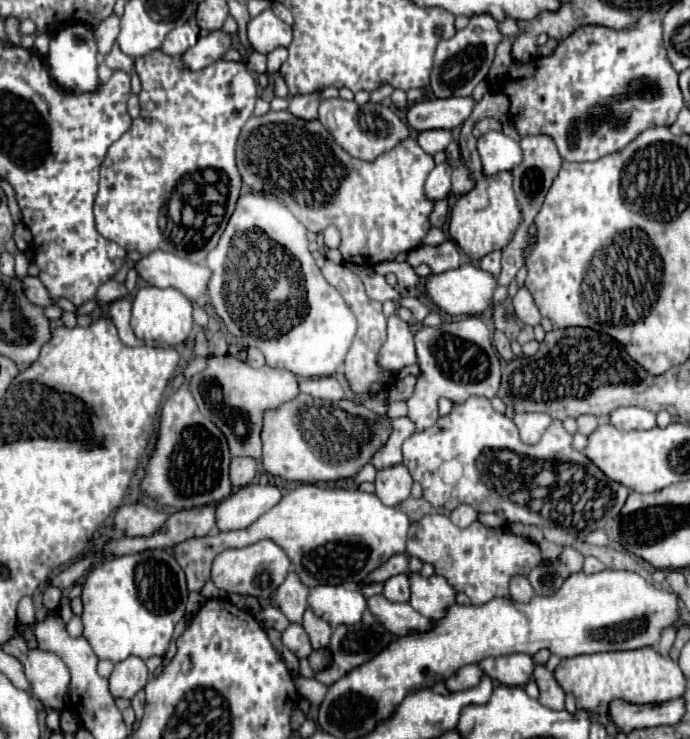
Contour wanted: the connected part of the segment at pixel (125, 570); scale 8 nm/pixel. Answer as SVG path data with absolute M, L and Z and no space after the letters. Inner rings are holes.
M156 548L108 558L88 572L82 586L84 638L98 658L110 658L114 664L128 656L142 660L162 656L172 640L174 624L184 616L186 600L186 578L172 552Z

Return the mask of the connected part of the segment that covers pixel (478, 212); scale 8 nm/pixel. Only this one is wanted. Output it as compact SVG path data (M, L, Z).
M500 90L486 92L484 98L472 110L470 118L462 124L462 132L460 132L460 140L458 140L460 154L464 158L465 165L472 171L475 186L474 190L470 190L468 194L464 194L456 200L456 204L452 208L452 214L450 214L448 232L456 240L456 244L472 260L480 260L482 256L486 256L494 250L502 250L510 242L512 234L518 230L518 226L522 222L522 210L518 206L518 200L516 200L514 188L512 188L512 174L510 172L500 172L500 174L494 174L494 176L484 176L477 151L477 139L472 136L472 128L478 120L482 120L484 116L496 116L496 112L498 112L500 118L506 118L508 108L510 108L510 100L504 92L500 92Z

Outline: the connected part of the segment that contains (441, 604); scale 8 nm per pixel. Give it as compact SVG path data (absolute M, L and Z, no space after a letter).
M412 574L412 598L410 604L422 616L432 620L442 620L448 610L456 604L458 590L448 584L444 576L422 578L420 574Z

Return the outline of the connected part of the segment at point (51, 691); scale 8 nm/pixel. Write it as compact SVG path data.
M14 638L4 646L4 652L12 652L24 666L26 678L32 684L32 694L48 708L62 710L68 698L70 672L66 664L52 652L40 648L30 650L24 640Z

